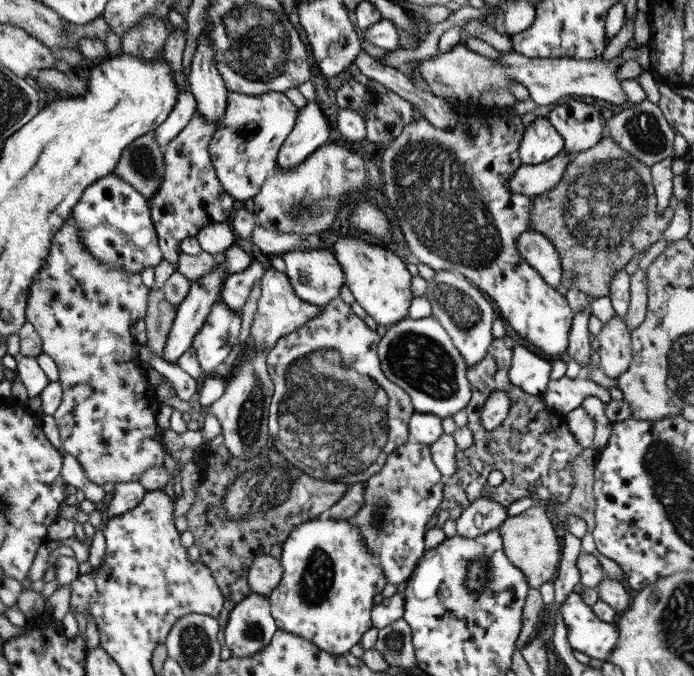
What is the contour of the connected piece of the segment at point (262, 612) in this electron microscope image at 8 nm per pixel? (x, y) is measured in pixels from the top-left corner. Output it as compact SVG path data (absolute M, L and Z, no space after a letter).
M251 592L234 604L229 614L224 628L226 654L234 658L254 656L269 645L277 630L269 598Z

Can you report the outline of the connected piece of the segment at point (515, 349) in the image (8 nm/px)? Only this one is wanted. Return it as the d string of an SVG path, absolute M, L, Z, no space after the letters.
M514 343L511 348L513 356L508 374L512 384L534 396L542 394L550 380L551 359L518 343Z

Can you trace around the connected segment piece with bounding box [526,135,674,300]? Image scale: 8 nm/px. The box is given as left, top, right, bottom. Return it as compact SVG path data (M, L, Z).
M605 135L596 146L580 152L567 165L560 182L549 191L532 198L532 211L526 231L544 234L560 254L563 278L560 289L568 290L572 284L591 300L610 295L612 278L638 254L662 238L673 218L672 208L659 211L649 166L625 152L610 136Z

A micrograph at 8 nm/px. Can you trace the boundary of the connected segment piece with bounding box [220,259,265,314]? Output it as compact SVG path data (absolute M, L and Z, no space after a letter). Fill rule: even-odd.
M253 259L252 264L244 270L229 274L222 287L221 300L224 304L228 304L228 308L232 312L241 314L242 307L246 304L248 298L252 296L254 282L261 279L264 273L263 264Z

